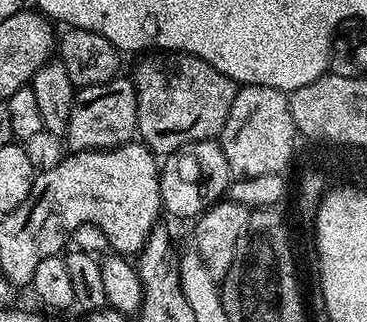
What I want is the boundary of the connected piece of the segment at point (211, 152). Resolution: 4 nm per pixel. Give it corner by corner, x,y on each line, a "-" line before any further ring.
203,138
200,142
191,142
182,148
178,148
172,154
163,159
160,166
160,205
168,210
176,218
189,218
195,220
210,206
225,197
230,185
230,171
226,164
226,156
222,152
219,141
211,138

